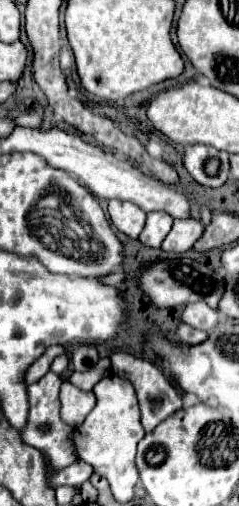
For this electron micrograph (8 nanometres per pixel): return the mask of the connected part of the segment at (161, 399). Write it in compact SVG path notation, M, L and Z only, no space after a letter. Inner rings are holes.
M115 352L111 354L111 370L113 374L119 374L121 378L127 378L137 392L139 398L139 408L141 408L141 424L145 428L145 432L151 432L157 424L161 424L165 418L169 418L171 414L175 414L181 408L181 394L177 392L177 388L163 376L161 368L145 358L127 354L127 352Z

